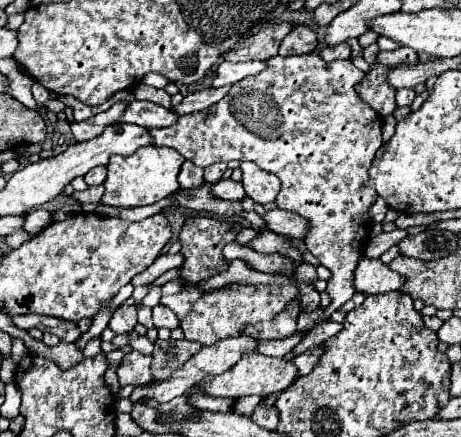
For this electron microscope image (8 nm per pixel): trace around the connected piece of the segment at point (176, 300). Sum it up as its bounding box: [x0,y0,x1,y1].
[159,293,191,319]

